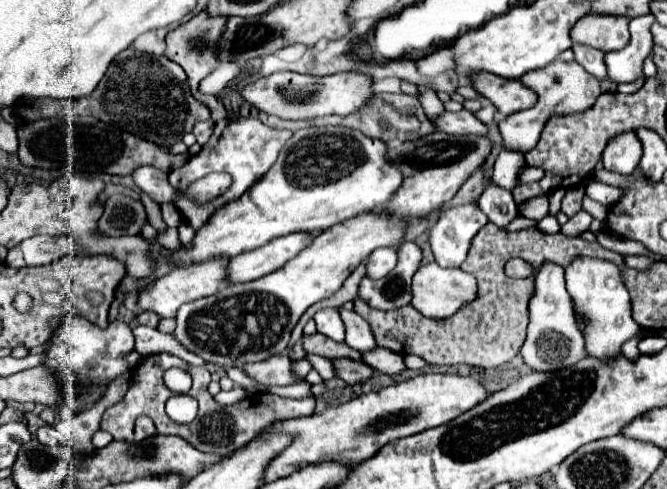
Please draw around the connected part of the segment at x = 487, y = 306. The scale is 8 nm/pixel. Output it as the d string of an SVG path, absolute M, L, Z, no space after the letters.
M487 224L473 238L467 260L461 264L465 272L471 272L479 280L479 296L469 306L461 308L455 316L433 320L421 316L421 312L413 310L413 306L403 306L397 310L375 310L367 306L361 298L355 298L355 312L365 318L377 338L377 344L389 348L397 354L417 354L427 364L443 366L443 364L469 364L477 368L497 368L509 360L513 360L523 342L525 330L529 324L529 292L533 290L533 278L529 280L511 280L503 274L503 266L511 256L519 256L529 260L535 270L541 268L543 262L551 260L559 266L567 266L575 256L593 256L603 260L621 262L621 256L605 250L599 242L587 242L583 238L569 238L561 232L545 234L537 228L505 232L493 224Z

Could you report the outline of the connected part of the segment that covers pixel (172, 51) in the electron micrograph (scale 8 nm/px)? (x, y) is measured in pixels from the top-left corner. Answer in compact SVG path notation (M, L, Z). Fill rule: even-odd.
M203 10L201 14L193 16L189 22L177 26L175 30L171 30L165 38L167 42L167 50L165 50L165 56L177 64L183 66L183 70L187 72L189 76L189 86L191 86L191 92L197 100L205 102L211 112L213 112L213 122L217 120L223 120L227 116L227 110L223 108L223 102L219 102L219 96L217 94L201 94L199 92L199 82L211 74L217 66L219 66L219 60L217 60L217 54L213 50L217 50L217 42L221 40L221 30L225 28L225 22L227 18L209 18L207 16L207 10ZM205 38L207 38L207 44L205 44Z

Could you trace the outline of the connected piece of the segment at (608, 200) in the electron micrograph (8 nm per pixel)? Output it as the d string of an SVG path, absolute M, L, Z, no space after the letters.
M590 181L585 188L585 193L591 200L597 200L603 206L609 208L609 206L613 206L613 202L617 202L617 190L619 190L619 196L621 196L623 194L621 188L615 188L615 186L598 181Z

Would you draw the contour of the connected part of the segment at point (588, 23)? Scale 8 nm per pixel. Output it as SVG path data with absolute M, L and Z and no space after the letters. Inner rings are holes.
M587 14L573 26L571 40L601 52L621 50L629 44L629 18L611 14Z

